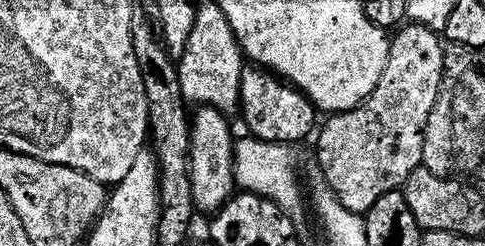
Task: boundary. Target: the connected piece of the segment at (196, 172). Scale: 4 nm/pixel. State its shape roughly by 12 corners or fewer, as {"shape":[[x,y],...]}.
{"shape":[[228,115],[189,118],[193,204],[218,210],[236,189]]}

